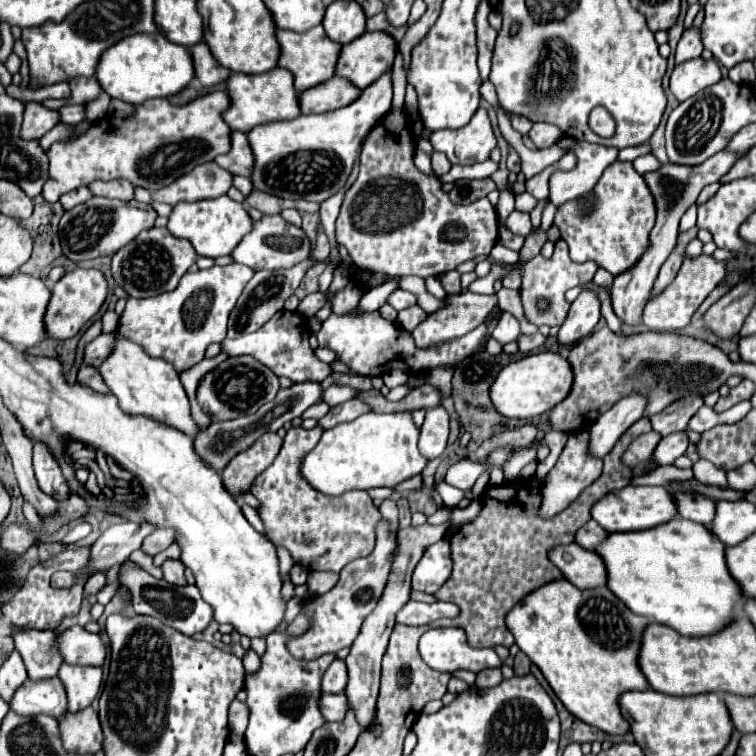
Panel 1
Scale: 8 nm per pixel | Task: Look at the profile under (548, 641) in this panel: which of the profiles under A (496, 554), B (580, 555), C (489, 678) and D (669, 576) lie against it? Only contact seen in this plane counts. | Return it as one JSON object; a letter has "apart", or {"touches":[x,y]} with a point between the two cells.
{"A":{"touches":[520,600]},"B":{"touches":[579,587]},"C":"apart","D":{"touches":[625,604]}}

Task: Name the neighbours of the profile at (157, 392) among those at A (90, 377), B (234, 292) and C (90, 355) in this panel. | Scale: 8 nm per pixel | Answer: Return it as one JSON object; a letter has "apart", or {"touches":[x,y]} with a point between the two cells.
{"A":{"touches":[103,380]},"B":{"touches":[146,350]},"C":{"touches":[109,351]}}

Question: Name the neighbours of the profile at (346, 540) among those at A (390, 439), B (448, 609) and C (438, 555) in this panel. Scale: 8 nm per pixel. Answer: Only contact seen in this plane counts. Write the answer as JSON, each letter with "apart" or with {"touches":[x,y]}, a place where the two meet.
{"A":{"touches":[313,486]},"B":"apart","C":"apart"}

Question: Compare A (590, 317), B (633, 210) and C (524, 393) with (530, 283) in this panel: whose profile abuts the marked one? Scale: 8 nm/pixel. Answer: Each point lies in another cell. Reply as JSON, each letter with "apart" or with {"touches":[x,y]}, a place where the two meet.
{"A":{"touches":[566,316]},"B":{"touches":[574,260]},"C":"apart"}

